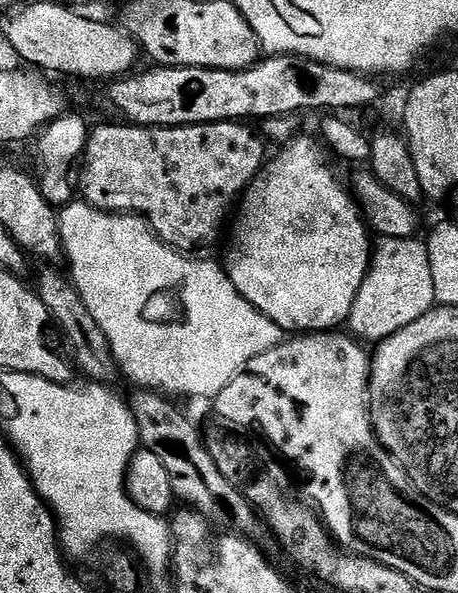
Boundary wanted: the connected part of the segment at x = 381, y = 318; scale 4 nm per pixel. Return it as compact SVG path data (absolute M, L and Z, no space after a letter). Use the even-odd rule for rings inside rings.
M380 238L374 246L366 279L351 306L347 318L348 330L358 338L378 343L405 325L417 321L435 304L433 275L426 244L418 238Z

